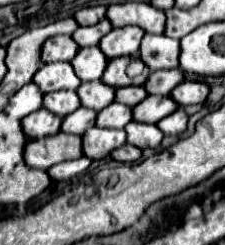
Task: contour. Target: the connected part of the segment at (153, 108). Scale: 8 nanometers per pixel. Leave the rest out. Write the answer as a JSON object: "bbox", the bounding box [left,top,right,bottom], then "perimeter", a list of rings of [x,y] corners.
{"bbox":[133,95,179,123],"perimeter":[[[147,95],[141,103],[133,107],[133,121],[157,123],[173,113],[177,107],[179,105],[169,95]]]}

